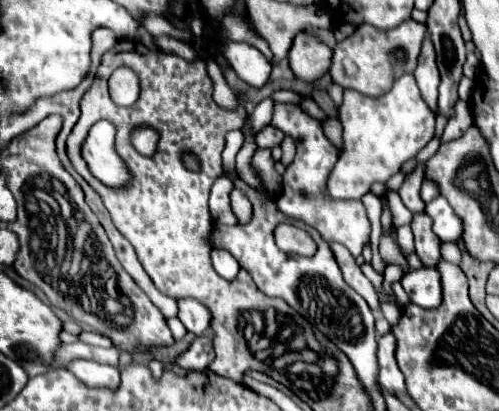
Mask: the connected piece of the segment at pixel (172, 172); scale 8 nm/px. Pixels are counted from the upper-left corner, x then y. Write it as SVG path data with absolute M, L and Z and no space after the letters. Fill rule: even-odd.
M127 38L117 42L115 48L103 56L93 86L83 96L83 114L73 128L73 134L67 138L67 152L75 170L101 194L115 228L131 242L141 266L151 276L155 286L172 298L196 298L213 312L211 332L215 336L215 360L209 370L241 382L247 370L269 372L273 368L257 360L251 352L239 328L239 316L247 310L275 310L275 314L291 318L295 310L281 298L265 296L245 270L241 270L233 282L227 282L213 270L211 264L211 246L207 238L211 234L213 220L207 200L215 178L223 176L221 152L225 148L225 134L241 128L247 116L243 96L237 96L237 106L239 108L229 110L213 100L213 82L207 74L205 60L197 58L187 62L175 54L153 54L153 50L145 50L145 46L139 48L137 40ZM119 66L129 66L141 80L141 96L129 108L117 106L107 92L107 80ZM99 120L109 120L117 126L117 154L121 154L133 178L123 188L109 188L95 180L87 164L81 160L81 144L85 142L91 126ZM135 124L151 124L161 132L159 150L155 156L145 158L129 146L129 134ZM185 152L197 156L201 170L193 172L183 164Z

